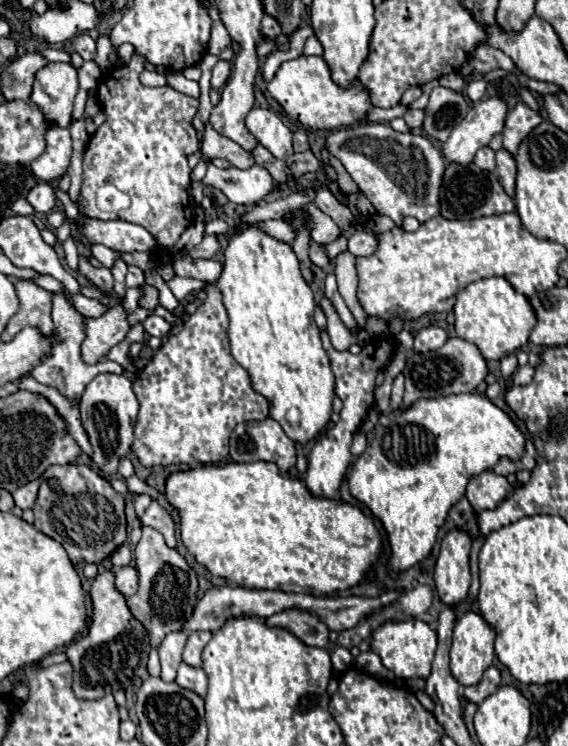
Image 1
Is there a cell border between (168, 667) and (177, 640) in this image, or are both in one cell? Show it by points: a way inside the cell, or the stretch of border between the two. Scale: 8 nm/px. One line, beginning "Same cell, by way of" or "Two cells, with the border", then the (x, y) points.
Same cell, by way of (164, 653)

